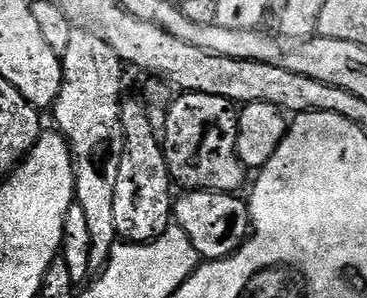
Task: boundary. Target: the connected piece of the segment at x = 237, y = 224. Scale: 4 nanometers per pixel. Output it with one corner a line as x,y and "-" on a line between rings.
190,191
175,200
174,223
190,237
190,245
199,253
201,260
224,259
232,255
250,234
248,204
243,198
227,191

